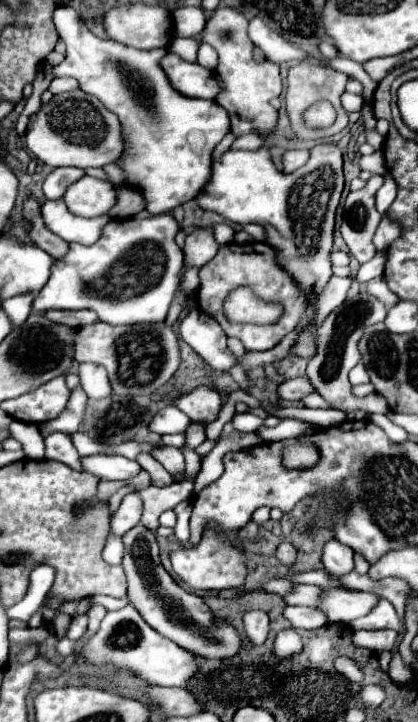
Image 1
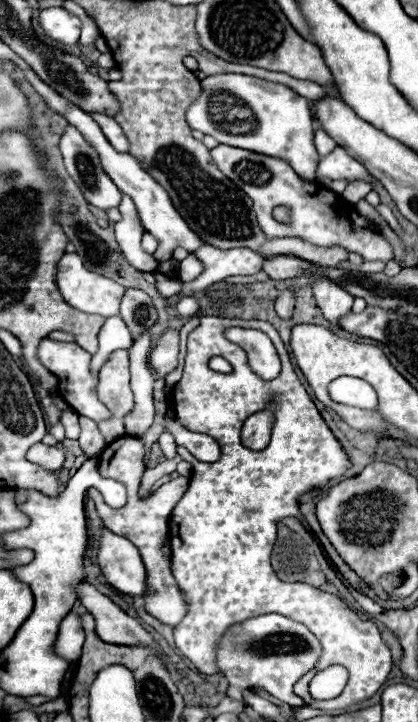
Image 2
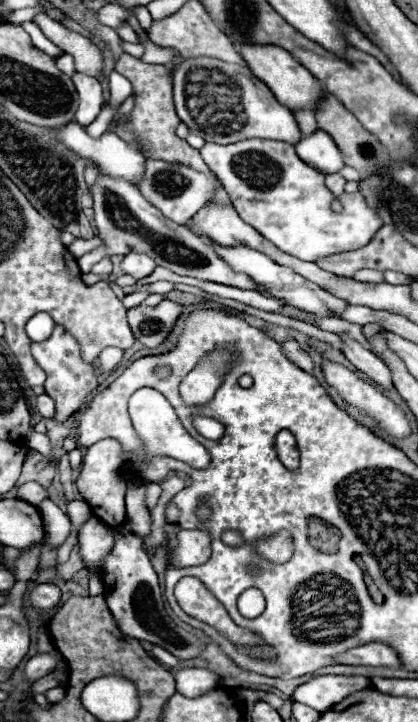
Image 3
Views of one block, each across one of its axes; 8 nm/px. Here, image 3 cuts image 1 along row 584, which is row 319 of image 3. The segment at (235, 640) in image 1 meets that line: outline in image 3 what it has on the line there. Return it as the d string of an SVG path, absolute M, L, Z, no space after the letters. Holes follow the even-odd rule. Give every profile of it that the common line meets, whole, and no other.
M162 300L156 306L138 306L128 310L128 322L136 340L148 348L158 348L172 332L180 314L182 304Z

